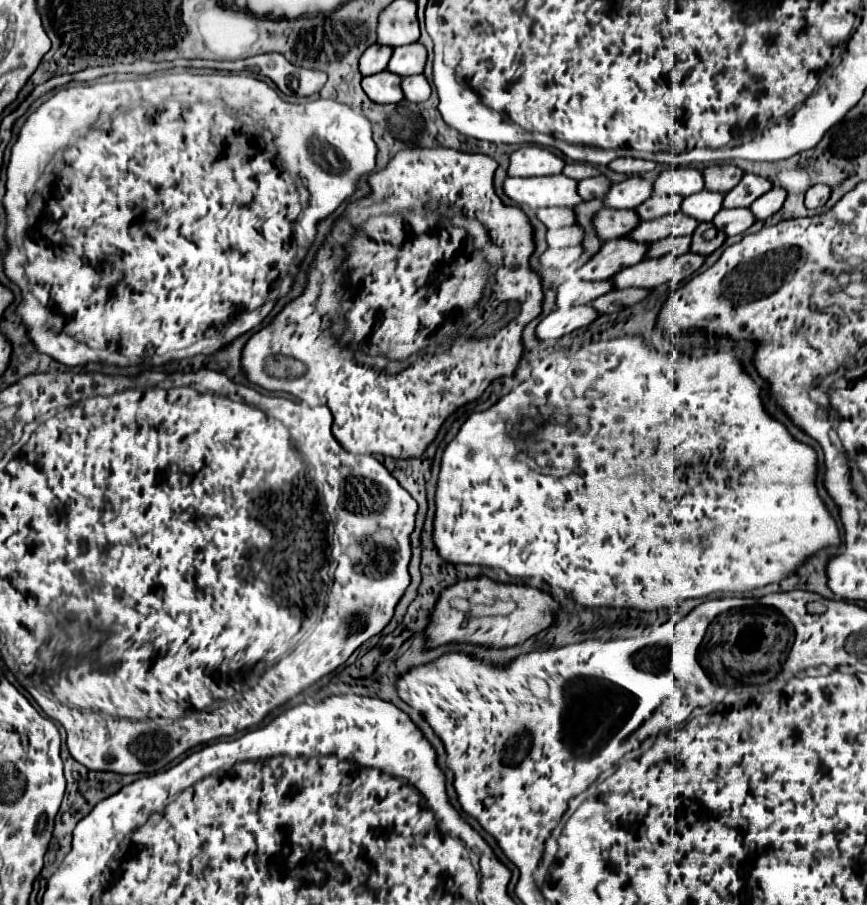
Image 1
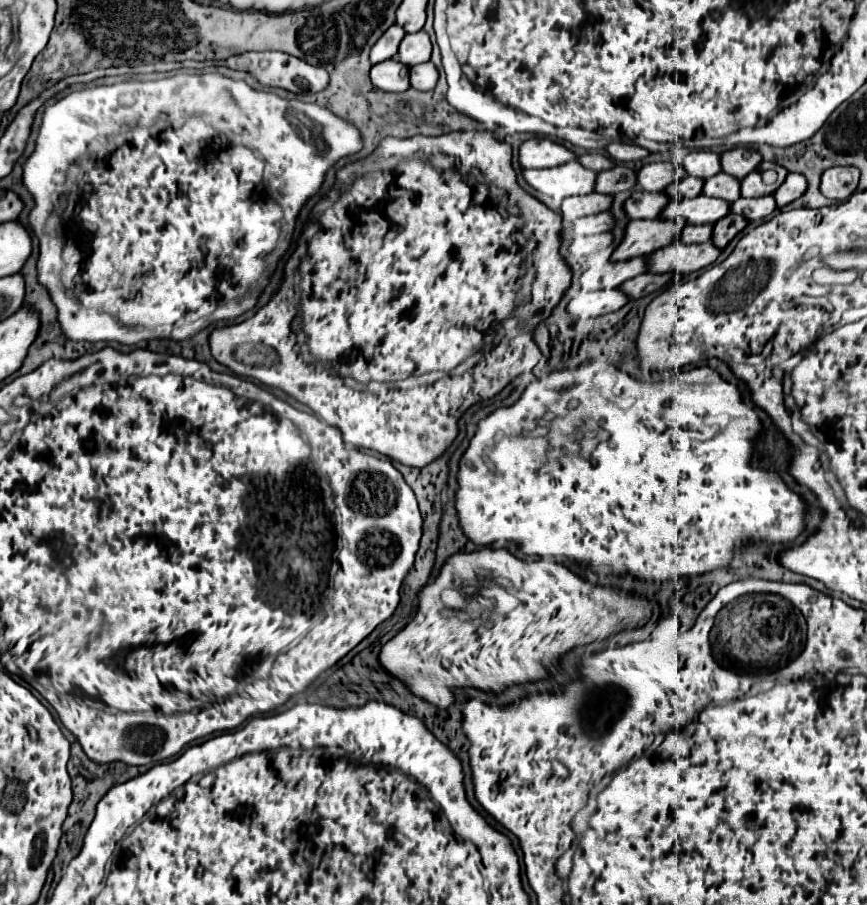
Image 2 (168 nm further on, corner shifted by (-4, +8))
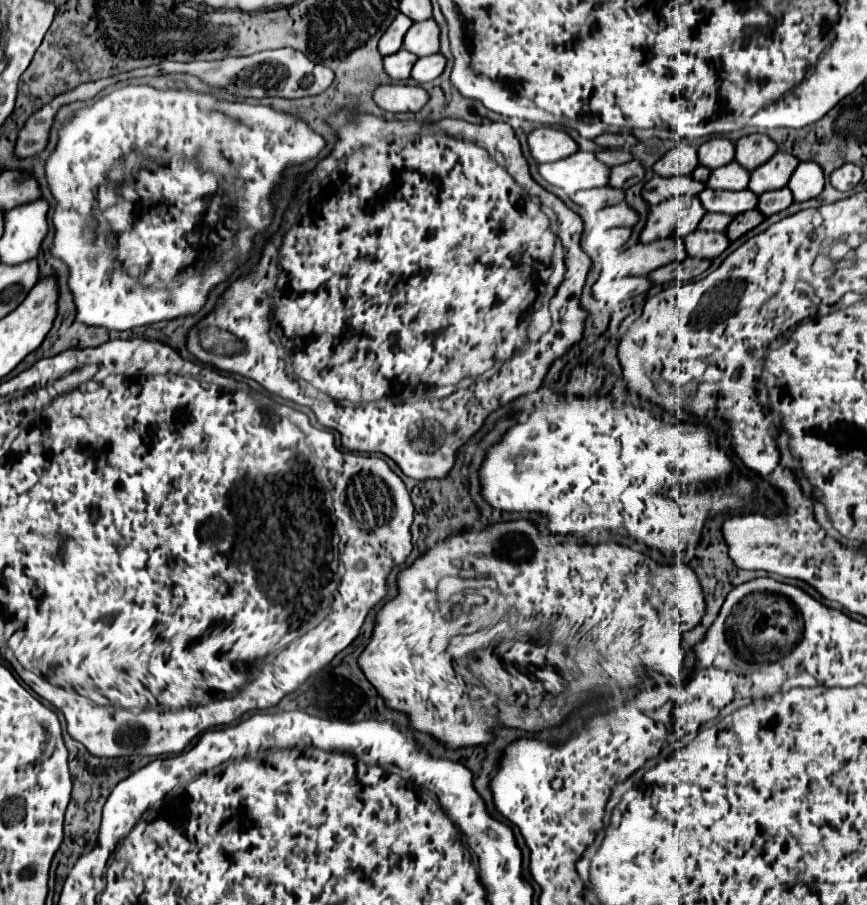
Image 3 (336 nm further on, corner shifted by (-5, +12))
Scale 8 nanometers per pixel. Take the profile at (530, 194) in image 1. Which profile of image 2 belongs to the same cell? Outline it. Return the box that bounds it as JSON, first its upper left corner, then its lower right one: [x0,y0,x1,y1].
[523,161,597,199]

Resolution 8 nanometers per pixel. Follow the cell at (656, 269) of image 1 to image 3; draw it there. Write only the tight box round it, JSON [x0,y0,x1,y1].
[684,229,730,259]

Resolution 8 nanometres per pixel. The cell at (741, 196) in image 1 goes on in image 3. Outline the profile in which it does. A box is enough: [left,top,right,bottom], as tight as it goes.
[748,151,798,193]

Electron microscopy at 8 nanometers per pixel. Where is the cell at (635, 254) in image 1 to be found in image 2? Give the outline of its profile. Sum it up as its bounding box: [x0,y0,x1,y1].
[611,219,685,261]

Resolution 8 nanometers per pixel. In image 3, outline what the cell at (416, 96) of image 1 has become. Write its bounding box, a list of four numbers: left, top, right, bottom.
[412,53,446,83]

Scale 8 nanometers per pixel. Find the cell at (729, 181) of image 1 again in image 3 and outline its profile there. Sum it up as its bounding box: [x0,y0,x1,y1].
[736,133,778,171]

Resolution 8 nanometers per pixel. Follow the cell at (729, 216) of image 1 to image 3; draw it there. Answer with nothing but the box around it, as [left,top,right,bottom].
[758,187,794,217]

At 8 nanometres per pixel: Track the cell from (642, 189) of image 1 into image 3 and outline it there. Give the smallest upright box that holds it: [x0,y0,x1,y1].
[654,143,698,177]

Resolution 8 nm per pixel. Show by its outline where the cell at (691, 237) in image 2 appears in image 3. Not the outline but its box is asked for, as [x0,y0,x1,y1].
[698,213,734,231]

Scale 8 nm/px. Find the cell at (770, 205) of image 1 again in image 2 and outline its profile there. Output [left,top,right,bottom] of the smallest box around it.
[773,173,807,207]

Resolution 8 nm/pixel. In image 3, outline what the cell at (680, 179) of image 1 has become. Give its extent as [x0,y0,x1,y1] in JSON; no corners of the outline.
[698,137,736,169]

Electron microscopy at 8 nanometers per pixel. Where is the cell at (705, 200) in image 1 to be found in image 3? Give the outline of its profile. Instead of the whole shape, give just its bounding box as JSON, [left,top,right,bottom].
[706,161,750,191]

